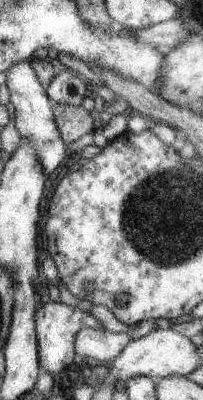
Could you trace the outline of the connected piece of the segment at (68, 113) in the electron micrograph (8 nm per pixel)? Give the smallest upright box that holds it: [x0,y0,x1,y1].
[54,104,97,144]

